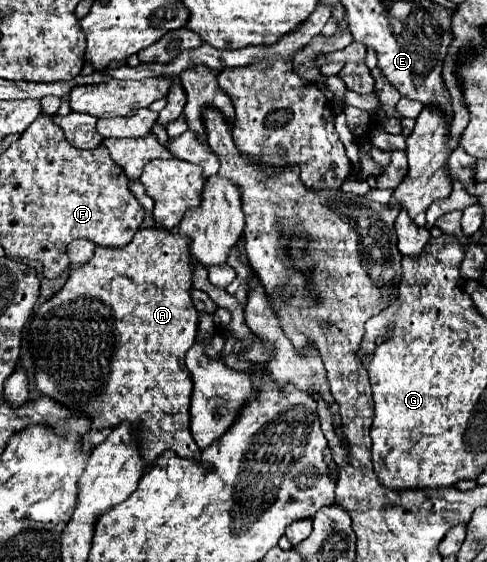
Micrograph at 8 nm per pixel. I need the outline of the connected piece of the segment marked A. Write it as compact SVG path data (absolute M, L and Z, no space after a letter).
M139 229L135 237L131 239L129 245L125 247L95 247L95 255L91 261L85 265L73 269L65 281L65 285L49 297L45 303L39 305L39 309L29 317L27 323L27 335L29 335L29 345L33 353L33 367L35 367L35 387L41 395L55 399L61 403L65 409L75 411L75 413L85 413L91 417L91 431L103 431L103 429L115 429L121 423L129 423L135 437L137 437L138 449L144 459L145 470L148 471L166 449L173 451L179 457L187 459L201 459L201 449L191 437L189 429L189 405L191 405L191 375L183 363L185 353L193 345L197 337L197 323L199 323L199 313L191 303L189 297L191 289L191 255L189 255L189 239L177 235L177 233L165 233L159 229Z

